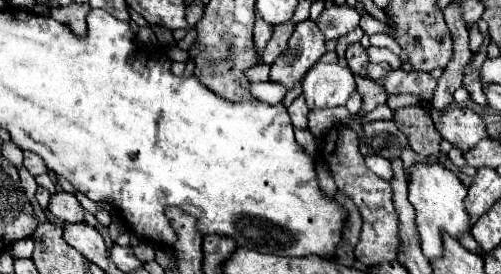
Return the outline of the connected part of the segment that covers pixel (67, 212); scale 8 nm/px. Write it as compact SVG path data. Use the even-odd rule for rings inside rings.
M55 192L55 194L51 196L51 200L49 200L47 210L49 210L55 218L59 218L59 220L63 220L63 222L69 222L69 224L73 224L73 222L83 222L83 220L85 220L85 218L83 218L83 208L81 208L79 200L77 200L73 194L69 194L69 192Z

